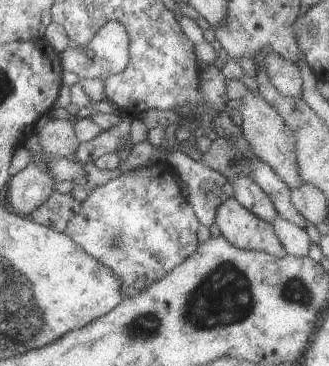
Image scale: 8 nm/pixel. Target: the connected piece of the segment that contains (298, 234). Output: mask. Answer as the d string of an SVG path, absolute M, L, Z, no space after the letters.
M280 214L274 219L272 225L288 255L298 258L308 257L308 250L310 250L312 242L306 229L296 226Z

